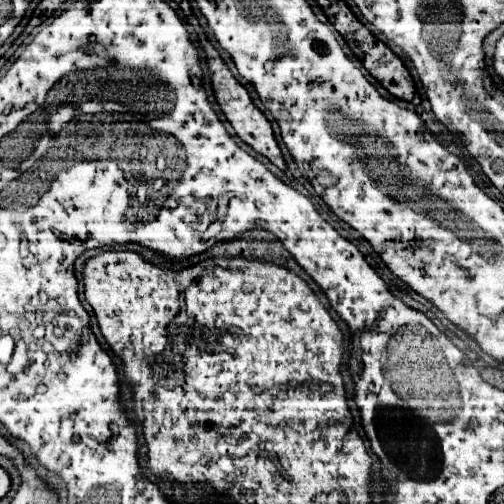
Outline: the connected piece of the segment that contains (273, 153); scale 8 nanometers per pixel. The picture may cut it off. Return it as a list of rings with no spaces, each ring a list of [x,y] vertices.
[[[208,58],[208,70],[210,70],[210,82],[212,82],[212,90],[214,90],[216,102],[220,104],[220,108],[222,108],[222,112],[226,114],[228,122],[234,126],[236,134],[238,134],[248,146],[252,146],[256,152],[260,152],[260,154],[266,156],[270,162],[274,162],[280,170],[286,170],[286,164],[284,164],[280,146],[278,146],[278,142],[274,140],[272,126],[270,126],[270,122],[266,120],[266,116],[252,104],[252,98],[250,98],[248,90],[232,76],[232,72],[226,68],[226,64],[224,64],[222,58]]]

